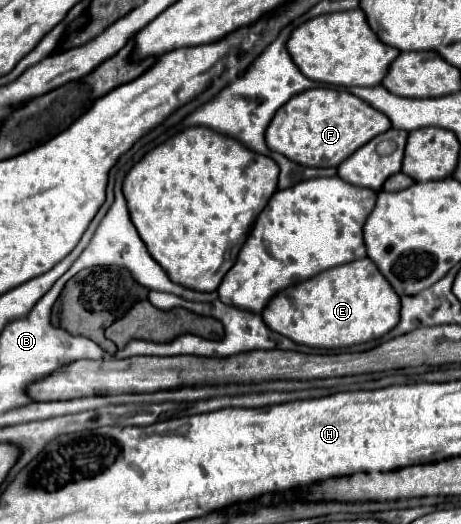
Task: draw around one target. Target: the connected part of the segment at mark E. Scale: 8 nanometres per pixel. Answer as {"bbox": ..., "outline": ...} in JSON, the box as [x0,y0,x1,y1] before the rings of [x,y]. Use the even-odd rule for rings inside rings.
{"bbox":[262,258,400,350],"outline":[[[362,258],[320,272],[300,284],[284,288],[272,296],[272,304],[262,310],[262,320],[274,332],[296,344],[338,350],[364,344],[388,334],[400,320],[400,298],[380,276],[372,260]]]}

